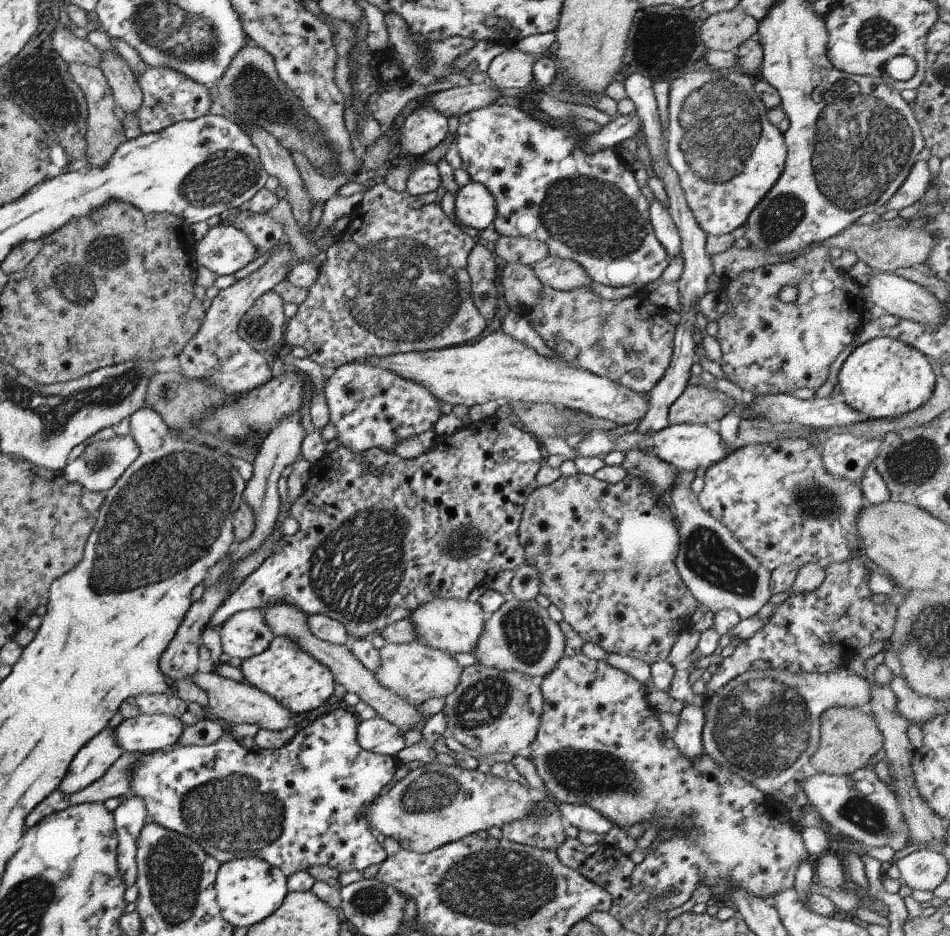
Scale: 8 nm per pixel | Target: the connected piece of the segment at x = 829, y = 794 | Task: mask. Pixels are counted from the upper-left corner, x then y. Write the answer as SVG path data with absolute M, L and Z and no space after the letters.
M808 768L798 774L798 780L803 801L819 812L832 831L862 842L868 848L890 846L898 852L910 844L899 800L874 770L862 768L844 776L818 773Z

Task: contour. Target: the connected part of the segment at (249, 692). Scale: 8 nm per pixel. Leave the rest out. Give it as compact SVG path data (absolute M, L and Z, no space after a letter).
M197 671L191 678L206 692L209 700L208 708L214 712L218 720L226 722L230 726L250 723L255 724L260 730L279 731L288 727L291 722L293 713L255 686L224 678L214 671L209 673Z

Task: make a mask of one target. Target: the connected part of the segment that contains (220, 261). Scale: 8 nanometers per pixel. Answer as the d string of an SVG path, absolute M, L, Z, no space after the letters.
M224 222L210 227L194 248L198 266L212 270L217 277L238 272L257 256L254 243L244 232Z

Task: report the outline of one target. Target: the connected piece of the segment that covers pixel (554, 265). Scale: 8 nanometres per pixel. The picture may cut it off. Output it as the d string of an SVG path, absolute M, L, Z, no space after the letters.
M548 255L544 260L531 265L537 279L546 286L559 291L588 287L592 277L575 260Z

